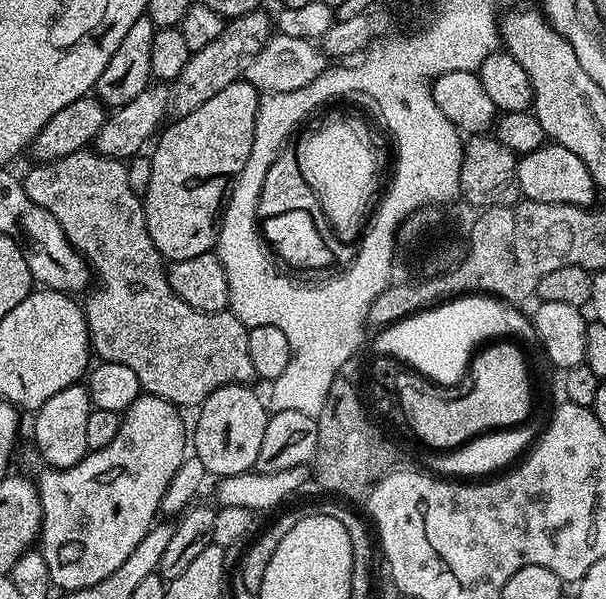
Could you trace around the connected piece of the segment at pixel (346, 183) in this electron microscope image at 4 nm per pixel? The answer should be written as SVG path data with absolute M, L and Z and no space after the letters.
M334 118L315 130L310 130L296 145L300 173L308 180L308 188L318 198L321 217L326 217L329 233L335 234L341 242L354 244L361 239L379 201L384 182L378 179L378 169L382 166L382 150L370 131L370 126L362 118Z

